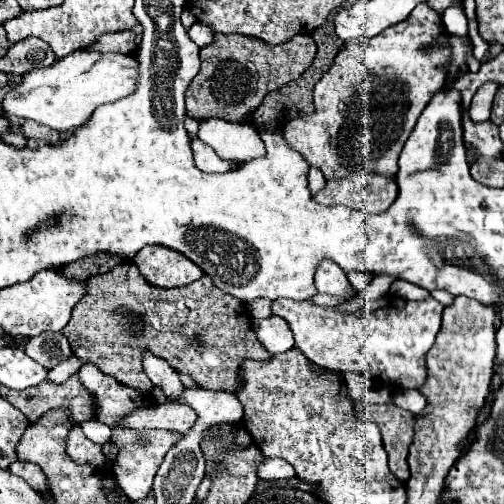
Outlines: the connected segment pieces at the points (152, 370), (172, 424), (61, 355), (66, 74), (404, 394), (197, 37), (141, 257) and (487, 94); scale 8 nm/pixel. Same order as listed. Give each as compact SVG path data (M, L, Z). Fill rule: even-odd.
M146 349L146 351L142 351L142 365L144 365L144 371L150 377L150 381L156 387L162 387L170 399L176 399L182 395L184 387L178 379L178 373L168 365L166 359L160 359L152 351Z
M166 401L164 405L158 405L154 409L134 411L134 415L126 417L124 423L134 429L160 427L160 429L186 434L196 419L197 414L192 407L188 407L184 403L176 403L176 401Z
M42 333L38 337L30 337L26 343L26 353L36 363L46 369L56 367L72 353L68 339L62 333Z
M80 49L48 67L28 71L10 81L10 91L2 99L2 111L6 115L38 121L56 131L78 129L88 121L96 107L130 95L136 87L136 73L138 59L134 55Z
M396 391L394 395L394 403L400 407L400 409L406 409L410 411L412 415L420 415L426 407L426 397L420 393L420 391Z
M196 21L196 23L188 29L188 35L191 40L198 45L198 47L206 47L206 43L210 43L210 39L212 39L214 31L210 31L210 27L200 25L200 23Z
M164 245L144 247L136 253L134 263L138 265L146 281L160 287L180 287L204 275L194 261Z
M486 83L478 89L478 93L474 95L472 105L470 105L472 121L488 121L490 119L490 107L492 107L492 99L494 99L496 89L498 89L496 83Z

